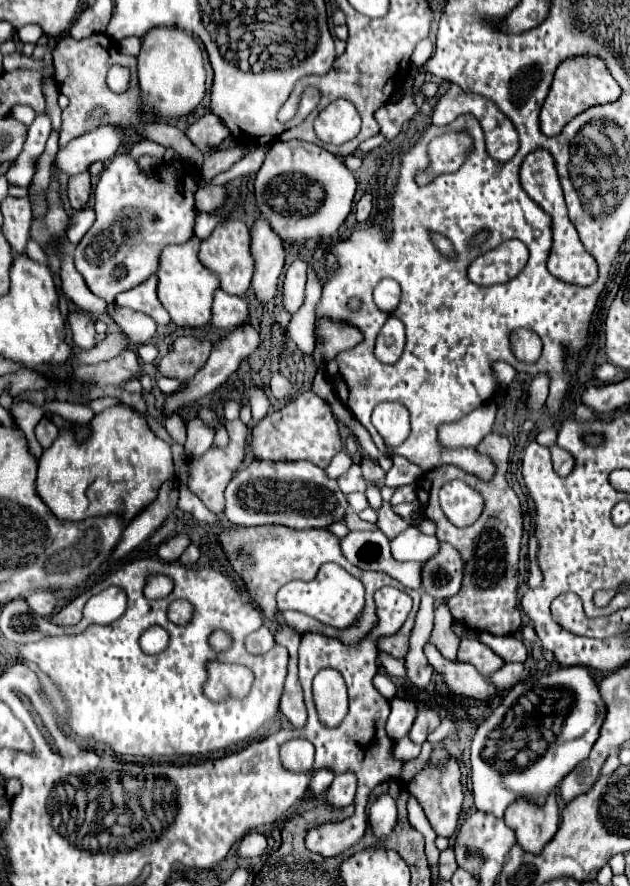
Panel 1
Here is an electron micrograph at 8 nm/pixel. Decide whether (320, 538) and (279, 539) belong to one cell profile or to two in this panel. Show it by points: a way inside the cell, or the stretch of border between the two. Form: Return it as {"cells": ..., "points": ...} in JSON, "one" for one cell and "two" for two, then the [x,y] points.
{"cells":"one","points":[[313,536]]}

